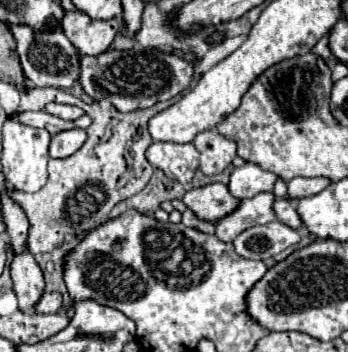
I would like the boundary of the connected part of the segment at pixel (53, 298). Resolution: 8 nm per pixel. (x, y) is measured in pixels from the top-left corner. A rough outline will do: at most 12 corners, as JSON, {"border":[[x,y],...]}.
{"border":[[44,292],[36,304],[40,314],[56,314],[62,308],[60,292]]}

